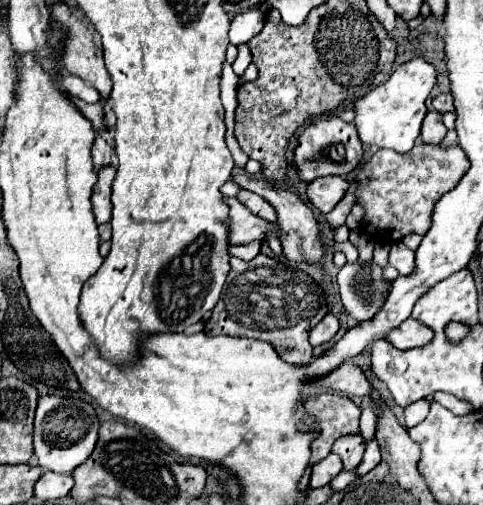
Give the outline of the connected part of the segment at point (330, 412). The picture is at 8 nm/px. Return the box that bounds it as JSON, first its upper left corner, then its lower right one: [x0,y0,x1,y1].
[305,393,361,463]

